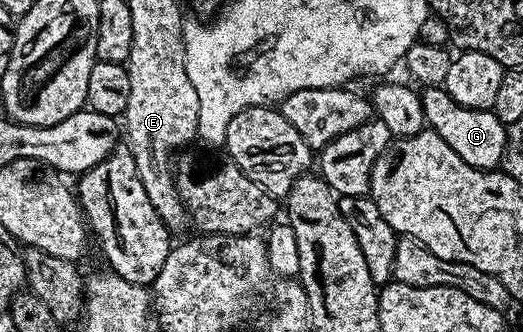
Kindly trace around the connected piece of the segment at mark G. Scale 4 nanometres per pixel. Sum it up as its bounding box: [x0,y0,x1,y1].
[421,87,507,171]

